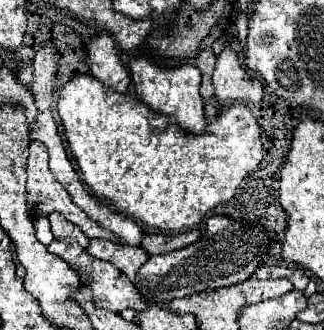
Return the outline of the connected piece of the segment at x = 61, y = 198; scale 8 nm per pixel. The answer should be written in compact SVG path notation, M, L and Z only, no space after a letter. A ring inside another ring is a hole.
M33 141L29 145L29 179L27 179L27 205L29 205L29 213L31 217L37 215L49 215L53 211L61 213L65 219L69 219L71 223L75 223L77 227L83 229L83 233L91 239L109 239L113 243L121 243L115 241L115 237L111 237L111 233L107 233L107 229L101 229L101 225L95 225L95 221L91 221L73 201L71 195L63 189L63 185L51 175L49 171L49 157L47 157L47 147L39 141Z

